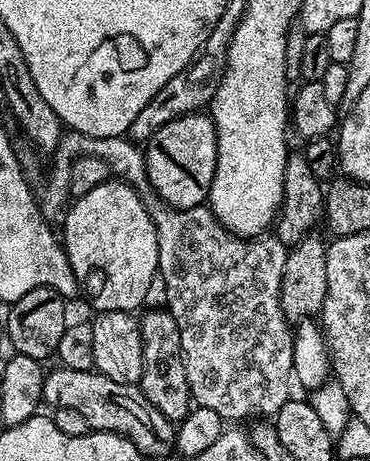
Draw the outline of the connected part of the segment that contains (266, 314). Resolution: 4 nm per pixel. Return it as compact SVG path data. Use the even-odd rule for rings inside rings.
M73 132L63 133L61 141L58 143L57 150L53 151L52 158L54 158L54 167L50 170L50 175L46 178L46 187L43 188L42 194L40 190L40 205L42 207L42 215L45 216L47 222L51 224L58 224L63 221L64 215L68 209L68 203L71 201L70 189L68 188L68 176L70 175L70 165L74 162L74 159L79 158L82 154L95 154L100 156L104 160L104 164L108 164L112 168L116 168L116 174L119 179L125 180L127 184L134 189L136 196L140 196L140 204L144 204L144 208L148 212L148 216L152 220L152 224L156 228L156 240L158 241L158 273L164 276L164 283L167 285L167 302L165 304L165 309L170 311L170 314L176 320L176 328L180 328L180 348L182 349L182 359L184 360L184 372L188 376L188 384L190 385L190 397L193 399L198 406L203 406L204 408L212 408L212 412L216 412L224 420L230 420L230 418L250 418L253 419L255 416L273 416L277 414L278 409L282 407L288 401L291 401L292 394L290 394L290 382L292 386L292 379L294 378L294 336L292 333L291 323L287 322L284 312L282 311L282 305L280 304L280 284L284 280L284 264L286 263L286 251L288 249L282 241L276 236L259 236L256 238L240 238L237 234L234 234L228 228L224 228L220 224L220 220L211 212L209 205L203 204L197 206L196 208L188 208L187 210L178 210L175 206L170 206L165 200L162 199L156 192L156 188L152 188L152 184L148 180L148 172L146 171L146 156L143 147L139 143L131 140L129 137L123 136L117 138L116 136L104 136L103 138L88 138L84 134L76 134Z

